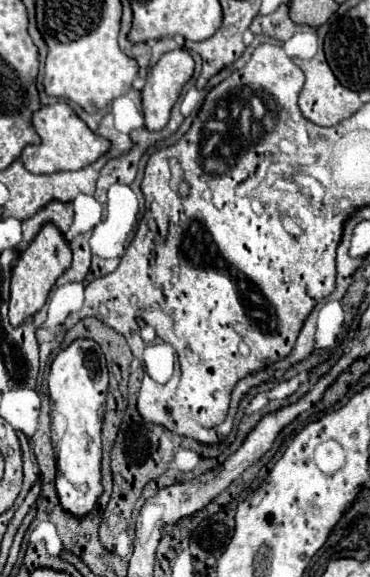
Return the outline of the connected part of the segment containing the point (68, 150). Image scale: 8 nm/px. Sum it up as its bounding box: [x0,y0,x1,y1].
[22,101,110,175]

